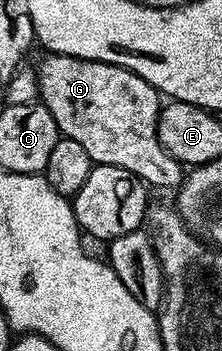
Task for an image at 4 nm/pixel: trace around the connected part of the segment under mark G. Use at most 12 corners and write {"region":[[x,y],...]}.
{"region":[[55,54],[38,100],[93,165],[153,189],[186,168],[158,142],[162,96],[110,62]]}

